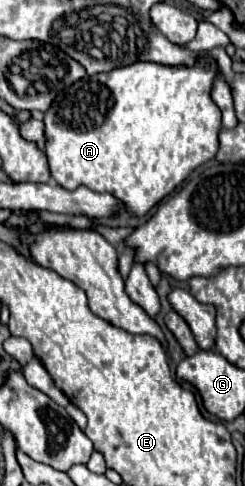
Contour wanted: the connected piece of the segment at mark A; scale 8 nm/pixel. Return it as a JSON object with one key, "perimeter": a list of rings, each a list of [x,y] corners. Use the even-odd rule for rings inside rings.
{"perimeter":[[[200,52],[198,60],[194,66],[190,68],[170,68],[164,64],[154,64],[154,62],[138,62],[138,64],[130,64],[126,68],[114,68],[110,72],[102,72],[98,76],[86,76],[78,82],[74,82],[60,98],[58,102],[54,100],[52,106],[48,108],[46,116],[44,116],[44,124],[46,124],[46,156],[48,156],[48,166],[50,166],[50,174],[52,178],[66,190],[74,190],[78,186],[88,186],[94,192],[110,192],[116,198],[120,198],[126,204],[126,210],[136,214],[136,216],[144,216],[154,204],[158,204],[164,196],[168,196],[178,184],[182,184],[182,180],[200,164],[204,164],[206,160],[214,158],[218,152],[218,132],[220,132],[220,110],[218,106],[212,102],[210,92],[212,92],[212,82],[214,78],[220,74],[218,64],[214,60],[214,56],[210,52]]]}

